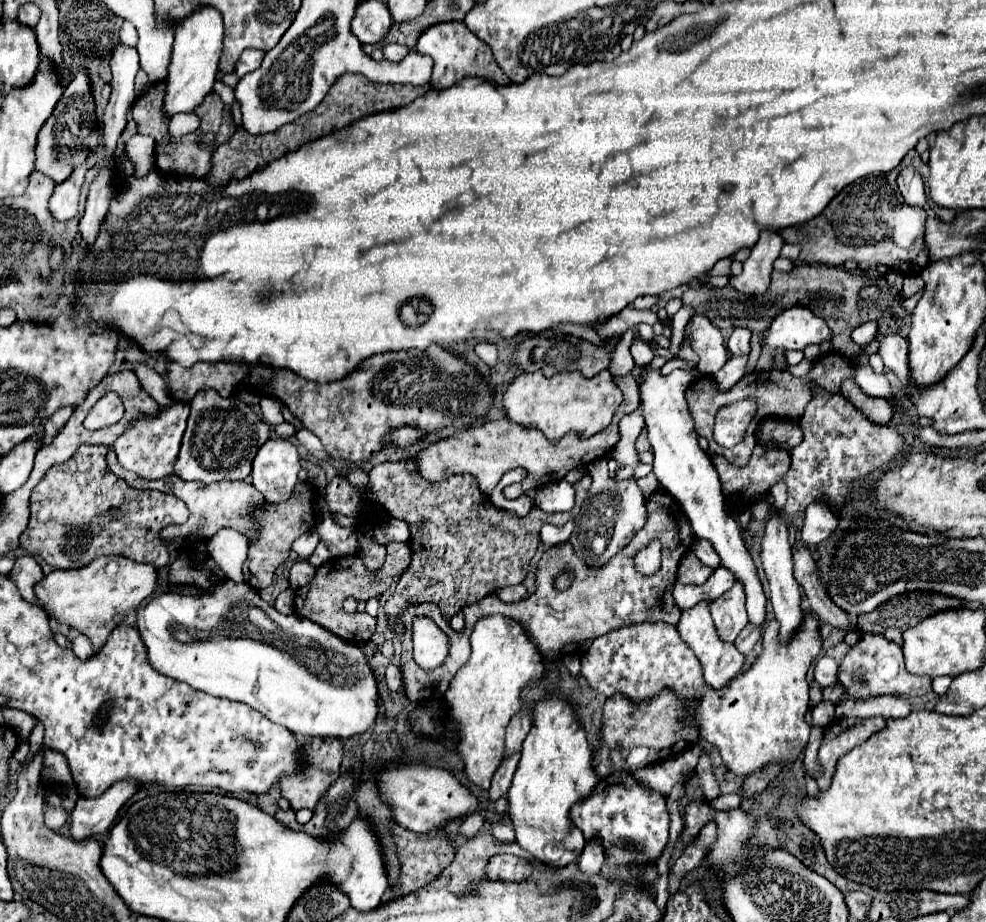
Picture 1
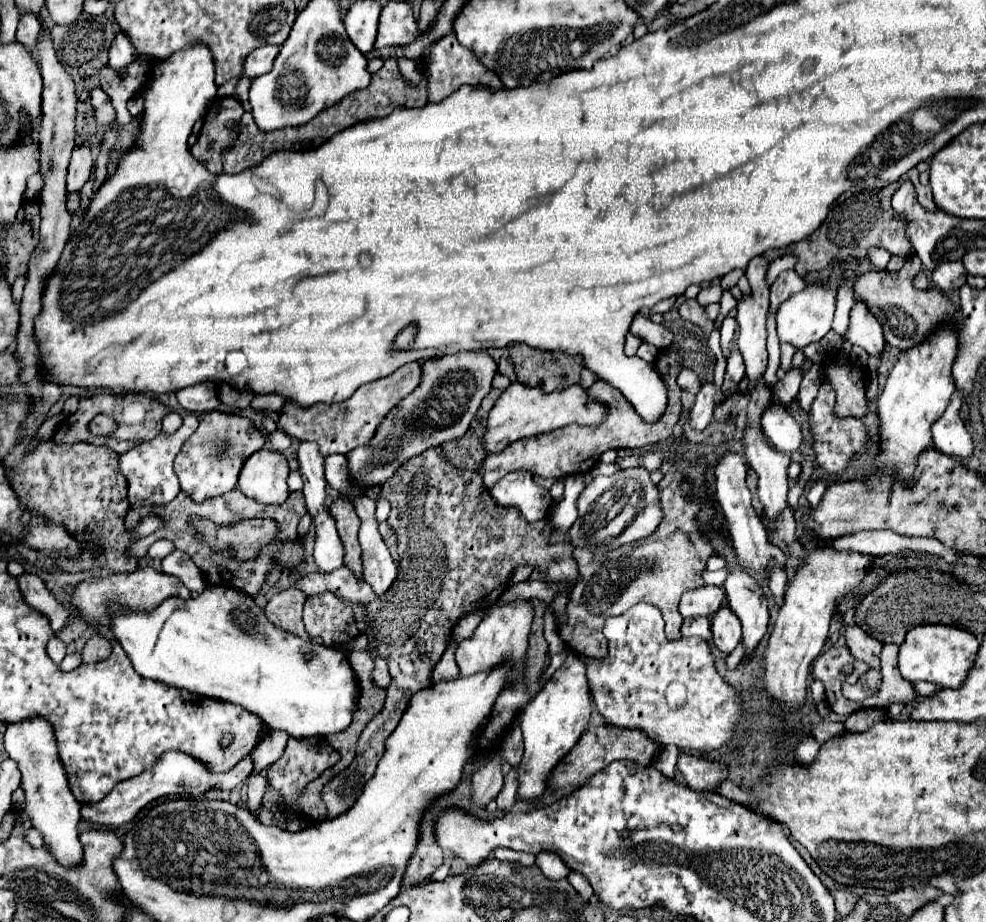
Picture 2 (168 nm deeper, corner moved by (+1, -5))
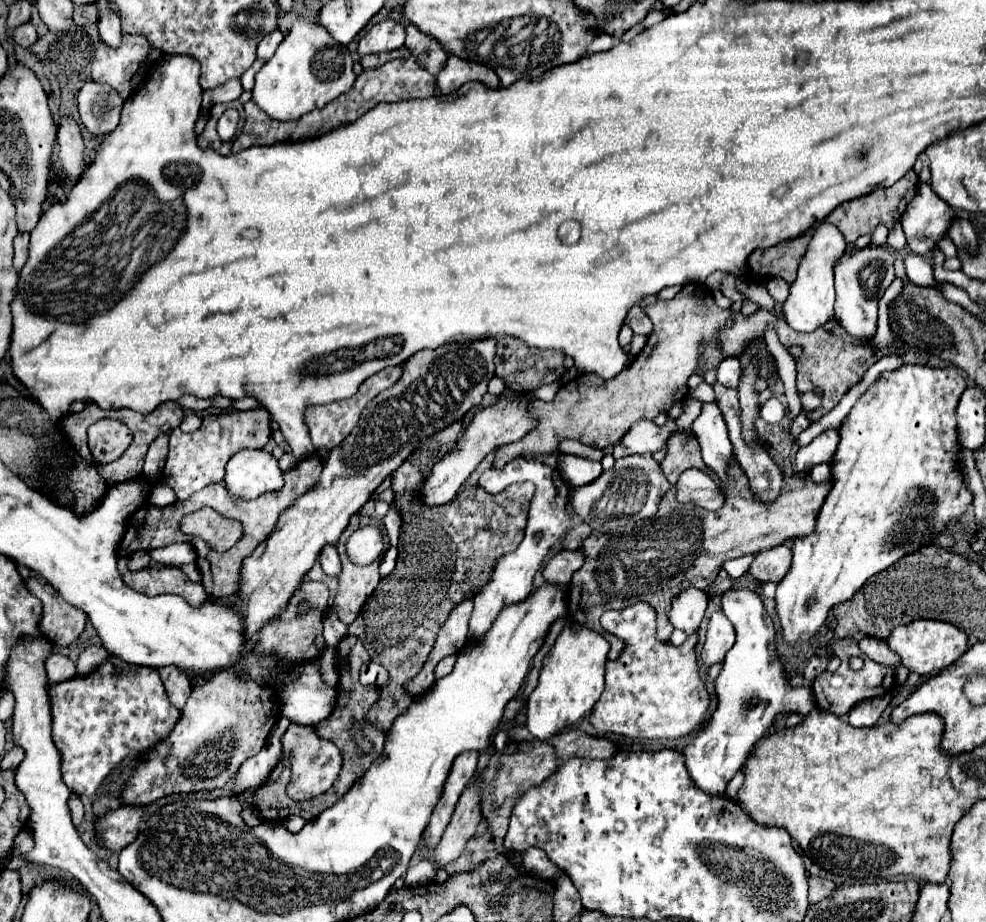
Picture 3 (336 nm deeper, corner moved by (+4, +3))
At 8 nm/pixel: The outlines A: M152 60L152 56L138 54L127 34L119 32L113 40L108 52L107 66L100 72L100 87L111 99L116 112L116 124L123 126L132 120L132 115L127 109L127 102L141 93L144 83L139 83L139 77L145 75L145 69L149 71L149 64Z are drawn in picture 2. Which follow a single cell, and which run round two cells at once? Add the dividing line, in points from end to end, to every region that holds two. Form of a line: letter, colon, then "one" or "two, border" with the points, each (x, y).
A: two, border (139, 55), (121, 75), (107, 66)

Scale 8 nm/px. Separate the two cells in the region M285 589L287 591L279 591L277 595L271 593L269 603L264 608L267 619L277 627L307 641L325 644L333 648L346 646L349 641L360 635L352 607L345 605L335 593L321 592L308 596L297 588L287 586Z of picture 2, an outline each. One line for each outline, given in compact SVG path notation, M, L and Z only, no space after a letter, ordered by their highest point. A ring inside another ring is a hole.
M285 587L287 591L279 591L277 595L269 595L269 603L264 608L265 616L277 627L290 632L307 641L322 644L320 639L310 637L304 629L302 612L308 595L297 588Z
M333 592L308 596L302 612L304 629L328 647L346 646L360 635L353 609Z

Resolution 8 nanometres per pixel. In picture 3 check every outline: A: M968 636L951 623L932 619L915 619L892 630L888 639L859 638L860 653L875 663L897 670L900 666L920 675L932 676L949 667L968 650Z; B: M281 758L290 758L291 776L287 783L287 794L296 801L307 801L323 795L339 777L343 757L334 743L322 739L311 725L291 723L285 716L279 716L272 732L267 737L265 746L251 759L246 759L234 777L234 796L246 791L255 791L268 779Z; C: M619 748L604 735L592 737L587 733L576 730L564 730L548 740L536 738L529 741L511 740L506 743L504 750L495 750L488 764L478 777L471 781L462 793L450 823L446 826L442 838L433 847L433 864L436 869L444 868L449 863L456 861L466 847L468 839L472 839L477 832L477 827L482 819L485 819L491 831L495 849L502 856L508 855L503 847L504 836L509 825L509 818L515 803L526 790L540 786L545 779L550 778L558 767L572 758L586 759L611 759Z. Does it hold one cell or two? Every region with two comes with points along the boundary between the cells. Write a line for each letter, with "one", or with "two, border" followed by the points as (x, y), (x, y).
A: two, border (885, 640), (887, 646), (899, 657), (902, 665)
B: two, border (290, 721), (281, 736), (281, 757)
C: two, border (478, 777), (481, 787), (479, 792), (480, 815), (483, 818)

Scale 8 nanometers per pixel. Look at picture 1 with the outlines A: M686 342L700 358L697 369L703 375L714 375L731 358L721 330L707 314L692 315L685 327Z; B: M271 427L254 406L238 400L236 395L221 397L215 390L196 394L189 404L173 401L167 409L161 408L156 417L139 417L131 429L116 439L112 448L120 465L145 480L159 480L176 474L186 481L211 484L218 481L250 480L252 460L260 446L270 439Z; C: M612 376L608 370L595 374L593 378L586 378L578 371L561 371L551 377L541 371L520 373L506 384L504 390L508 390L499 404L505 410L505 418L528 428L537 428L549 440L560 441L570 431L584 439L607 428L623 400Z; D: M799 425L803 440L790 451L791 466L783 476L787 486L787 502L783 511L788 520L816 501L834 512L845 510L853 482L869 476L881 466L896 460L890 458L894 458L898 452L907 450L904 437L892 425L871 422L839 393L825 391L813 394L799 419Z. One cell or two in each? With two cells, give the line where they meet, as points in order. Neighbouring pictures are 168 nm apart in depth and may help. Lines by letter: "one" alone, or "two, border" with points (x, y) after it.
A: one
B: two, border (189, 404), (190, 411), (174, 460), (173, 473)
C: one
D: one

